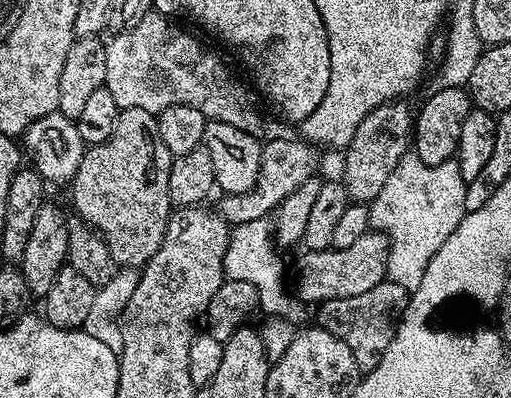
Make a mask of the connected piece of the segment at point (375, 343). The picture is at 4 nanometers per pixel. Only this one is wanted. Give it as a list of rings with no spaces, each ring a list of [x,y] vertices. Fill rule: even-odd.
[[[385,279],[377,287],[373,287],[373,291],[365,291],[365,295],[318,302],[318,328],[337,335],[337,339],[341,339],[341,343],[345,343],[349,351],[353,351],[353,359],[360,371],[364,374],[371,373],[373,367],[381,363],[381,355],[385,355],[385,347],[389,347],[393,339],[395,328],[399,326],[399,319],[407,305],[408,296],[408,290]]]

